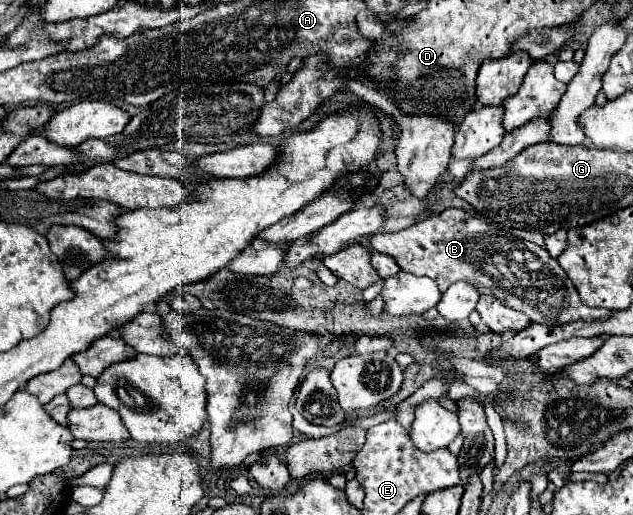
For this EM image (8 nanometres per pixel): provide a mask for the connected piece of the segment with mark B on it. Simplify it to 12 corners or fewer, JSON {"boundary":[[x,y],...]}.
{"boundary":[[464,209],[372,235],[440,293],[474,285],[532,323],[604,321],[544,247]]}

